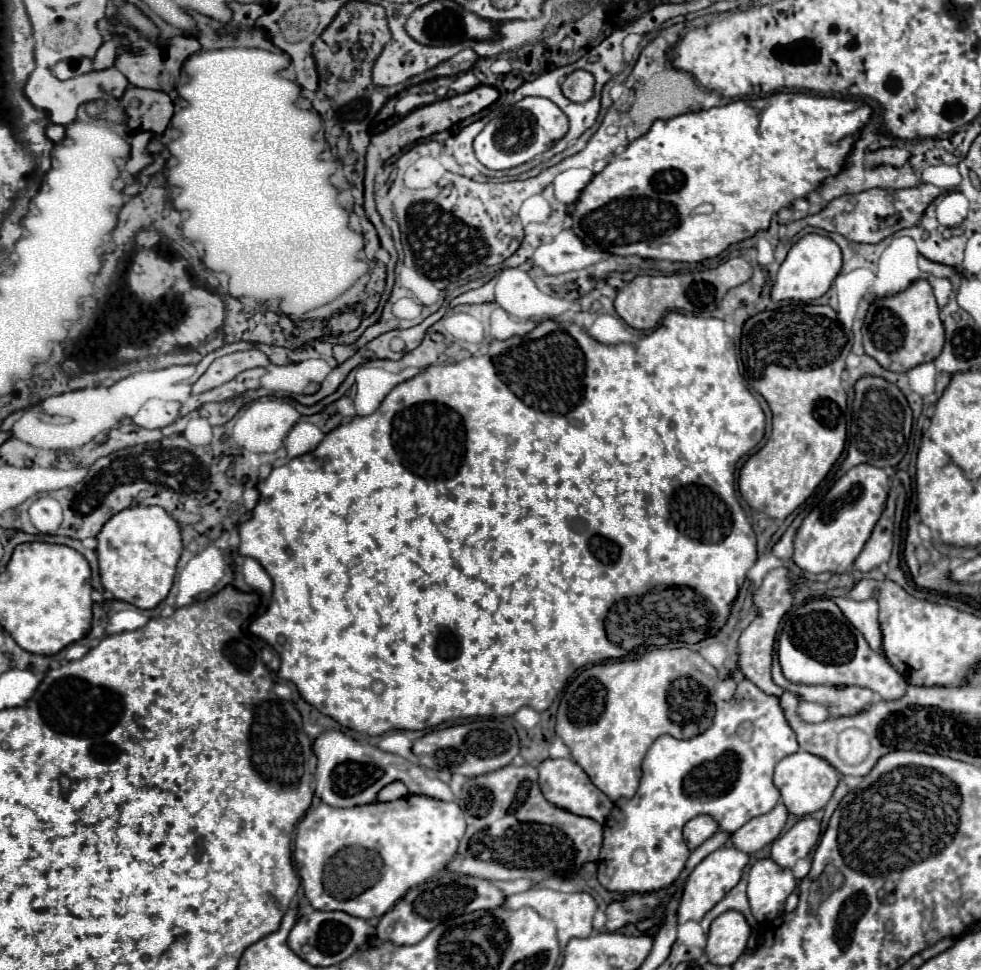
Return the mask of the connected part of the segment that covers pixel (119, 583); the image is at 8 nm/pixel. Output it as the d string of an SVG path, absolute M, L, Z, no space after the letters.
M129 507L115 513L97 535L99 575L105 591L139 609L157 607L169 593L183 551L177 521L161 507Z

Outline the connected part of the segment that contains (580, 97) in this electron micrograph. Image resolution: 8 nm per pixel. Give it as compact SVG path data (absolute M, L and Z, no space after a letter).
M581 69L569 73L561 83L563 95L573 103L585 103L593 95L593 75Z

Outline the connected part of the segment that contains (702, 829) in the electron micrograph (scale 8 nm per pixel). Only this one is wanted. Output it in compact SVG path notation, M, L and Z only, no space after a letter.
M697 815L685 823L683 837L685 837L689 849L693 851L697 845L707 841L715 831L717 831L717 823L709 815Z

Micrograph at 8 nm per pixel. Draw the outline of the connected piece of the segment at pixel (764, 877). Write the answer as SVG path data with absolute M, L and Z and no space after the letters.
M759 859L751 867L747 881L751 913L759 923L777 919L785 909L785 899L797 887L791 869L773 865L773 859Z

